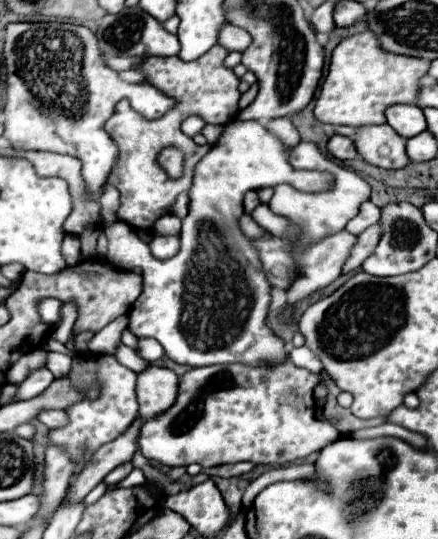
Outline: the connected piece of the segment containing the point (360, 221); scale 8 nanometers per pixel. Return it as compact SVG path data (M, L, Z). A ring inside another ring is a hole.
M365 202L359 210L359 214L347 224L347 230L351 234L361 234L365 228L369 228L371 224L377 224L381 218L381 208L377 208L373 202Z

